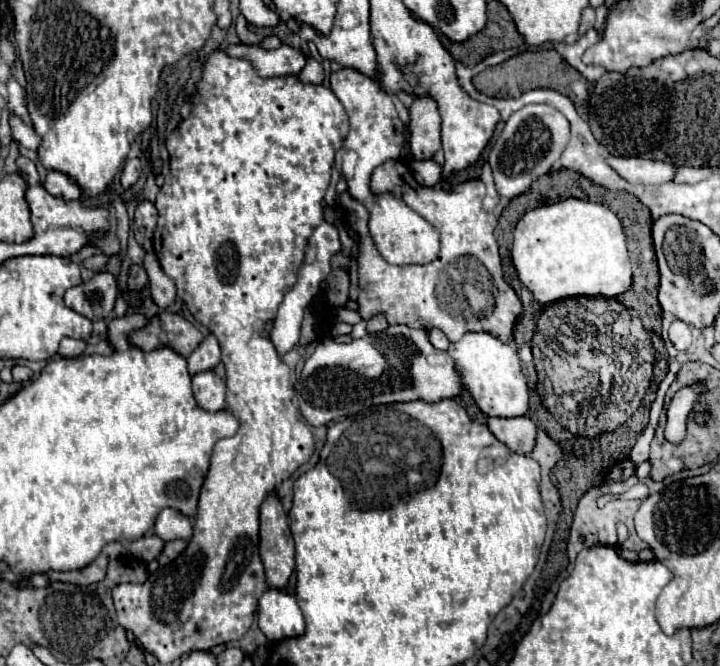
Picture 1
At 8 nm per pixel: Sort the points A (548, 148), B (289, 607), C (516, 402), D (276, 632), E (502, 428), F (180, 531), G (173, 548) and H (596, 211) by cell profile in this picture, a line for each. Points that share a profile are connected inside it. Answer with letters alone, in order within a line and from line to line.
A
B D
C
E
F
G
H

